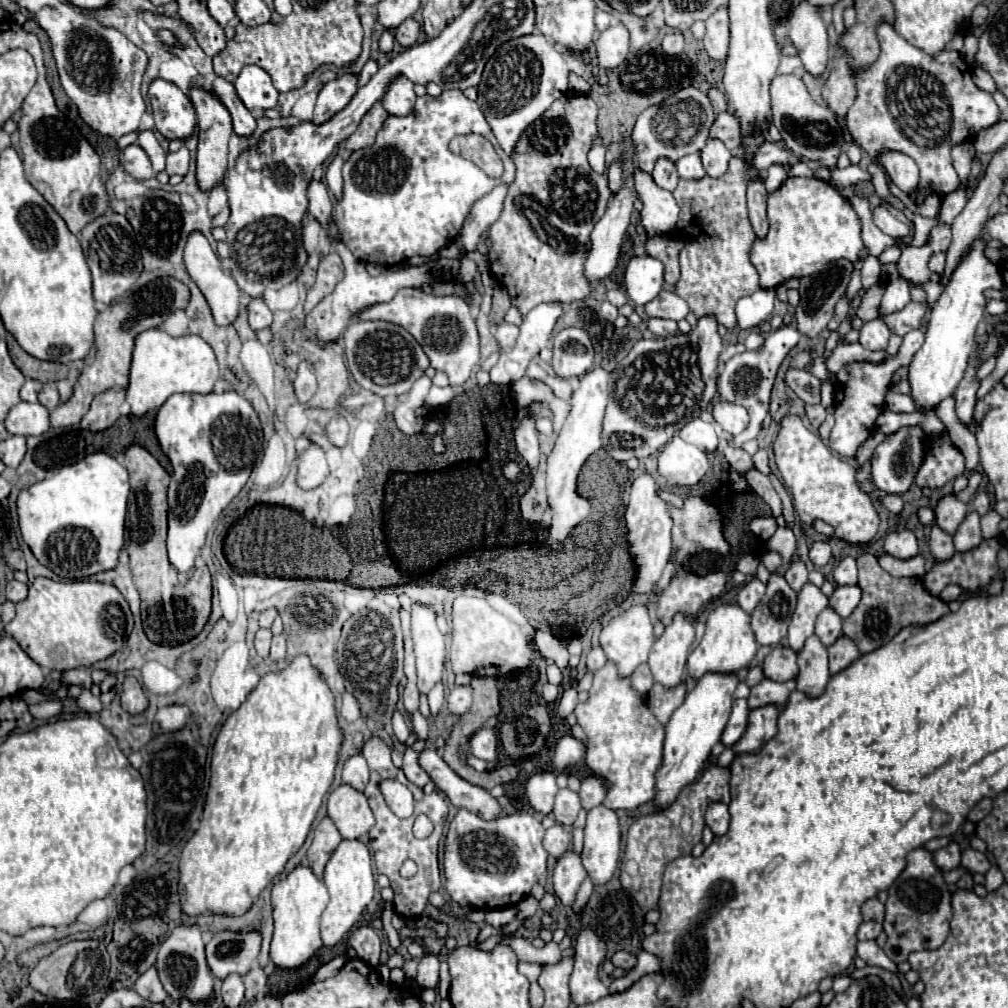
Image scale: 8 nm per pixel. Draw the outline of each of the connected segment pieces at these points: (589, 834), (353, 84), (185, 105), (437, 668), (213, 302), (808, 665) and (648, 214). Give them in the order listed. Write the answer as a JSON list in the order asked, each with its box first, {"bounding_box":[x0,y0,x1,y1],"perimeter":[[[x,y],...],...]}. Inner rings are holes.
[{"bounding_box":[581,806,621,886],"perimeter":[[[595,806],[587,814],[585,846],[581,852],[583,868],[587,870],[593,886],[607,884],[619,864],[621,832],[617,814],[609,808]]]},{"bounding_box":[313,74,357,124],"perimeter":[[[343,74],[341,78],[327,82],[317,96],[313,124],[323,124],[331,120],[337,112],[341,112],[349,104],[355,92],[357,92],[357,76],[353,74]]]},{"bounding_box":[149,78,195,140],"perimeter":[[[157,78],[149,88],[155,128],[167,140],[187,140],[195,130],[195,110],[187,94],[175,84]]]},{"bounding_box":[411,606,445,696],"perimeter":[[[413,606],[411,628],[417,656],[417,688],[427,696],[443,678],[445,636],[435,624],[435,610],[429,606]]]},{"bounding_box":[185,232,241,326],"perimeter":[[[193,232],[187,240],[187,246],[185,246],[185,266],[187,266],[187,272],[189,276],[193,278],[193,282],[199,286],[199,290],[203,292],[211,312],[213,312],[213,318],[215,318],[215,324],[217,326],[229,326],[235,322],[237,314],[239,314],[239,296],[241,296],[241,290],[237,286],[237,282],[233,280],[231,274],[227,274],[225,270],[221,270],[221,260],[219,256],[211,250],[207,238],[201,234],[201,232]]]},{"bounding_box":[795,634,829,698],"perimeter":[[[815,634],[807,638],[803,650],[797,654],[797,664],[799,664],[799,674],[795,678],[797,690],[805,692],[811,698],[821,696],[829,682],[827,648]]]},{"bounding_box":[633,170,679,236],"perimeter":[[[637,170],[633,176],[637,198],[643,202],[641,224],[649,236],[669,234],[679,218],[679,206],[669,190],[659,188],[649,172]]]}]

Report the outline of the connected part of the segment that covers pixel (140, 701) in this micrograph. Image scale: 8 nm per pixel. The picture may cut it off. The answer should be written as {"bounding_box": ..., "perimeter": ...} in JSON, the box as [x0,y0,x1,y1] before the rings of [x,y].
{"bounding_box":[121,676,147,714],"perimeter":[[[127,676],[123,682],[123,692],[121,692],[121,706],[129,714],[141,714],[147,708],[147,698],[143,688],[133,676]]]}

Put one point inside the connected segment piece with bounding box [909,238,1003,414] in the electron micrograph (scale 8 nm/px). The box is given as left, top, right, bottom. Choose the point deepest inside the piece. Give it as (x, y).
(937, 368)

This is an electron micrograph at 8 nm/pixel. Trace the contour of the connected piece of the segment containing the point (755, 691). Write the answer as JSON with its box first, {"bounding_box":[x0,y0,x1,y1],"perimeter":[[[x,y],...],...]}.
{"bounding_box":[749,680,795,708],"perimeter":[[[763,680],[761,684],[751,688],[749,696],[749,708],[759,708],[759,706],[769,706],[775,704],[777,708],[785,708],[789,694],[793,692],[795,682],[773,682],[773,680]]]}

